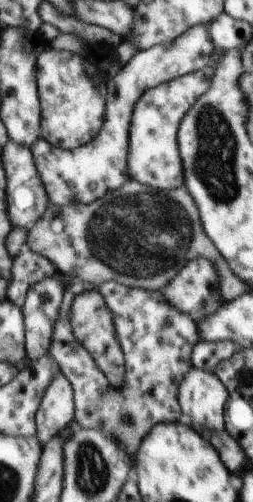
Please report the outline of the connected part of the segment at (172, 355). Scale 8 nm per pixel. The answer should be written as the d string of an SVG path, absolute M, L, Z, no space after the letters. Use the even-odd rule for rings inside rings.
M68 280L65 287L62 312L55 323L49 354L60 366L60 373L75 386L76 422L82 428L100 429L112 434L133 463L140 442L146 439L148 430L154 424L185 420L183 408L179 404L179 387L191 372L191 354L199 341L198 325L191 316L170 304L162 291L130 288L115 280L97 285L84 280ZM94 289L102 294L108 310L112 312L112 322L125 365L122 388L116 388L108 382L91 352L76 340L72 330L70 310L75 296Z

